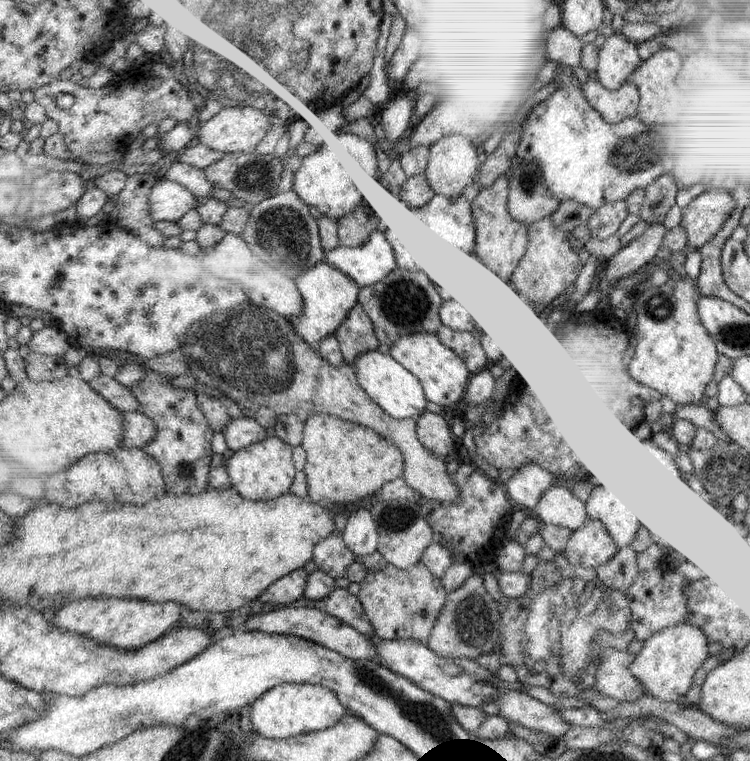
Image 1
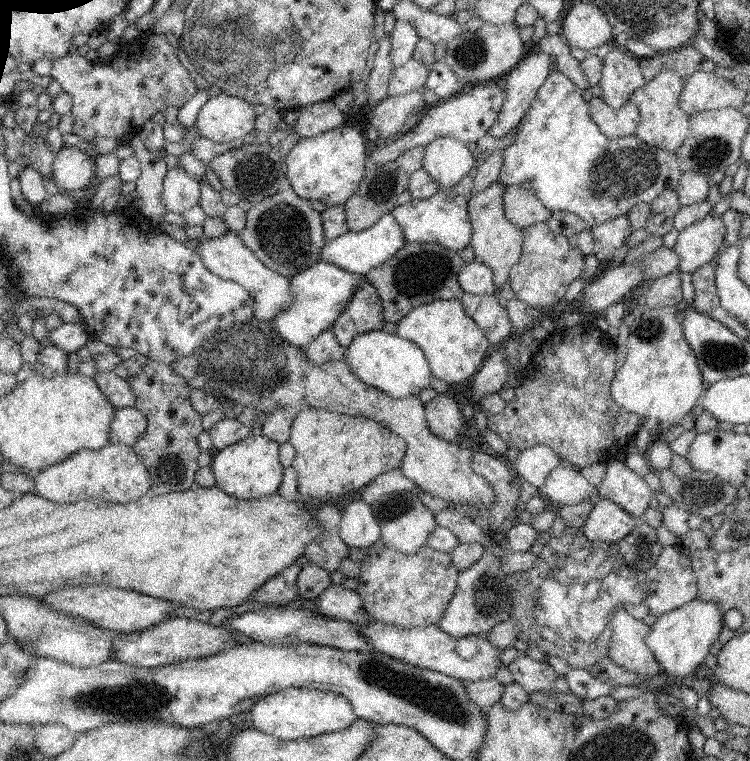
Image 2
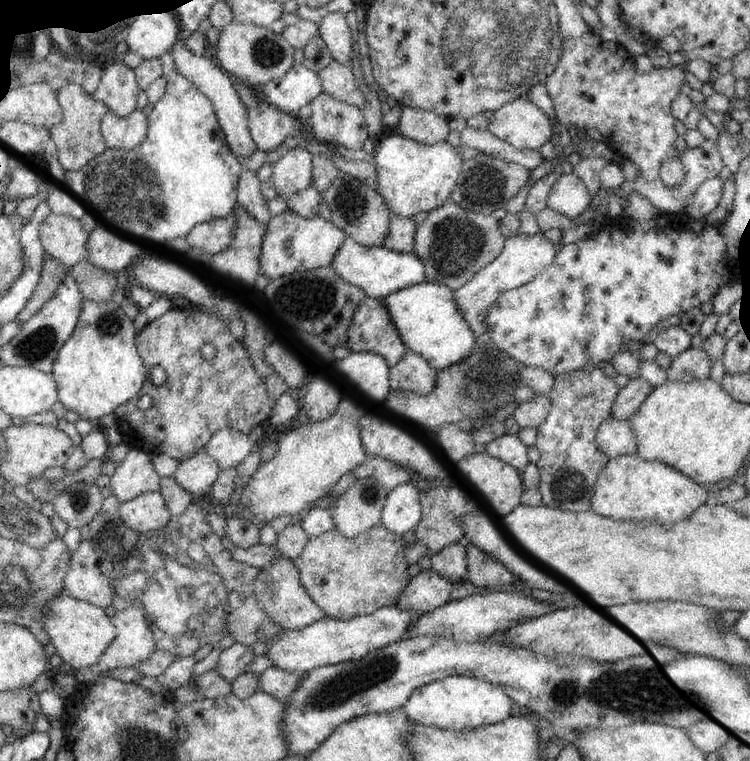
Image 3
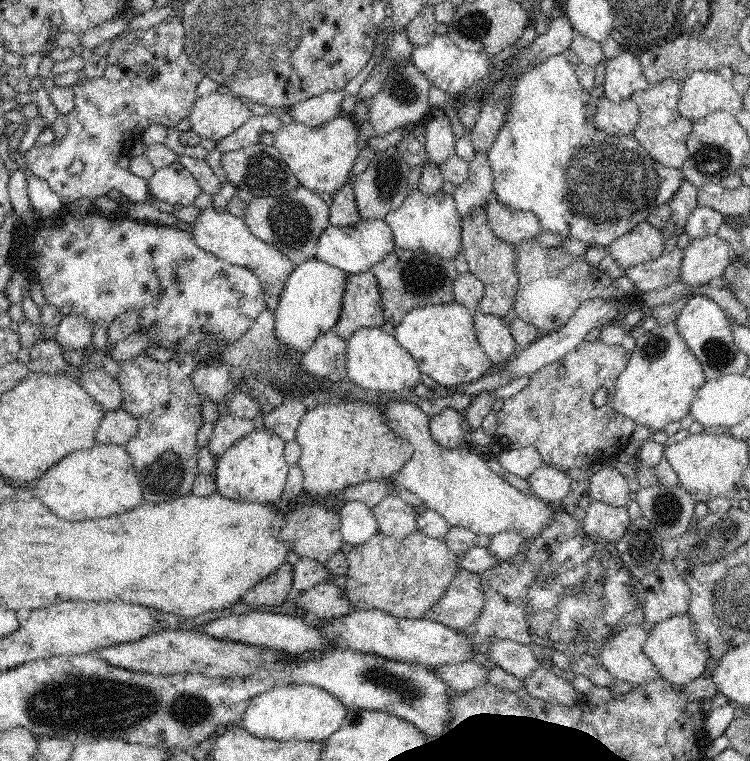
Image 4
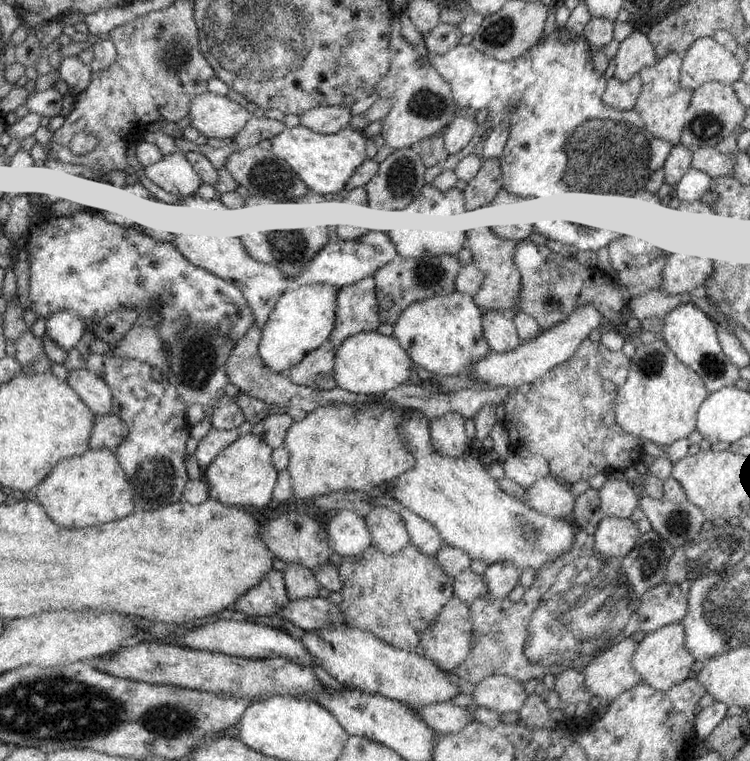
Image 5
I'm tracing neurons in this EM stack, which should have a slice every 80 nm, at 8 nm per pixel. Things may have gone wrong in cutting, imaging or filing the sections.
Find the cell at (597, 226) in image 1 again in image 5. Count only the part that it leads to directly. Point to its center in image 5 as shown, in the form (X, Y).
(637, 248)

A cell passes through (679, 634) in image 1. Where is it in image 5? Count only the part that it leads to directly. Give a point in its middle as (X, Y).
(662, 659)

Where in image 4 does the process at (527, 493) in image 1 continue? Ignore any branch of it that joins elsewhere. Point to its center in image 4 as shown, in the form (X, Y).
(522, 462)

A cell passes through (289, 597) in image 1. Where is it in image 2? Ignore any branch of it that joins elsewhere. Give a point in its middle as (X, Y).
(280, 591)

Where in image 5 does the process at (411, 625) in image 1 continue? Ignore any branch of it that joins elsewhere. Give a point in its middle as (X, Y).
(396, 599)

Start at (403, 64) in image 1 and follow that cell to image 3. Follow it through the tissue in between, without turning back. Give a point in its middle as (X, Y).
(334, 29)

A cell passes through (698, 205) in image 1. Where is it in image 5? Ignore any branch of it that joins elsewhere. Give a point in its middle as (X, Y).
(690, 266)

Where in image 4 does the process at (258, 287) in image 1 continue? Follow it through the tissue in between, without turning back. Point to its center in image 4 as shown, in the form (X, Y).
(221, 233)

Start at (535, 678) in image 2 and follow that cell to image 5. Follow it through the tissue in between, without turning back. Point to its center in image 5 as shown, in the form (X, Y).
(503, 694)

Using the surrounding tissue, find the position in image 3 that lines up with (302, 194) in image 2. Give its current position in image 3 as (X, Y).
(438, 206)

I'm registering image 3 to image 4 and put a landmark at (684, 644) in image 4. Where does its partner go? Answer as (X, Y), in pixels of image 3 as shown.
(80, 629)

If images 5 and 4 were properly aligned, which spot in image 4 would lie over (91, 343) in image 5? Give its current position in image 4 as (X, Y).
(103, 338)

